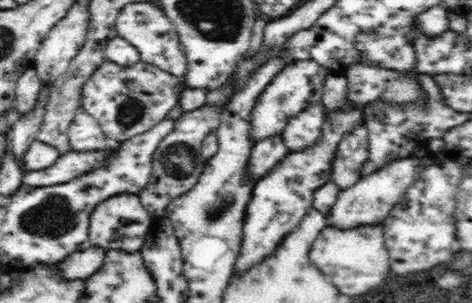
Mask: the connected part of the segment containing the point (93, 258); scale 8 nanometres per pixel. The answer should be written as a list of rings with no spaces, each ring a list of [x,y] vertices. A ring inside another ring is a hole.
[[[92,245],[83,251],[74,251],[56,264],[56,266],[58,266],[62,278],[68,278],[68,280],[86,280],[94,272],[98,272],[98,268],[104,262],[105,252],[104,248]]]

